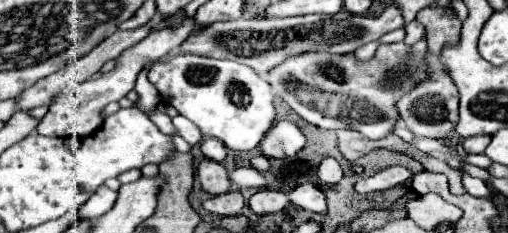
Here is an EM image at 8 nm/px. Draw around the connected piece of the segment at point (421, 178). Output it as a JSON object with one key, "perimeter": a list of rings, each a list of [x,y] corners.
{"perimeter":[[[420,171],[412,175],[412,191],[418,189],[418,195],[424,193],[436,193],[442,199],[446,199],[450,203],[450,191],[448,191],[448,181],[446,175],[440,173],[432,173],[432,171]]]}

